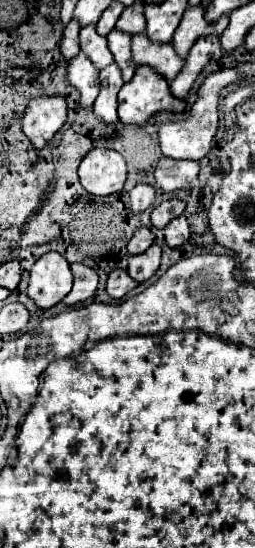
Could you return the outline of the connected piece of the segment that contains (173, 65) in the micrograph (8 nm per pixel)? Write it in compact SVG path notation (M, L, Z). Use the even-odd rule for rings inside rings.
M145 33L133 35L131 53L137 65L149 65L167 81L173 81L183 67L183 59L175 53L171 43L151 43Z

